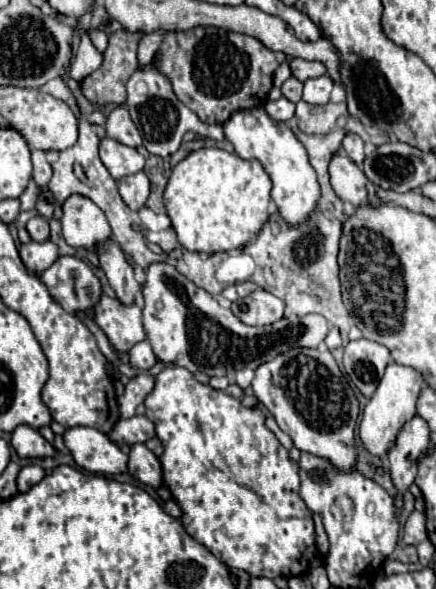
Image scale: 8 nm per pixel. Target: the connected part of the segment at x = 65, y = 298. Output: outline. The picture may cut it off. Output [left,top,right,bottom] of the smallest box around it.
[39,256,101,318]

